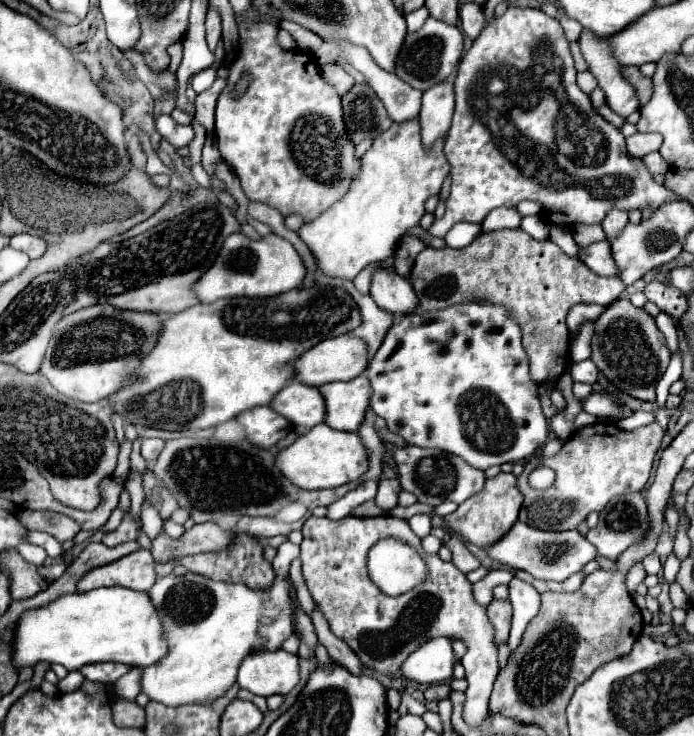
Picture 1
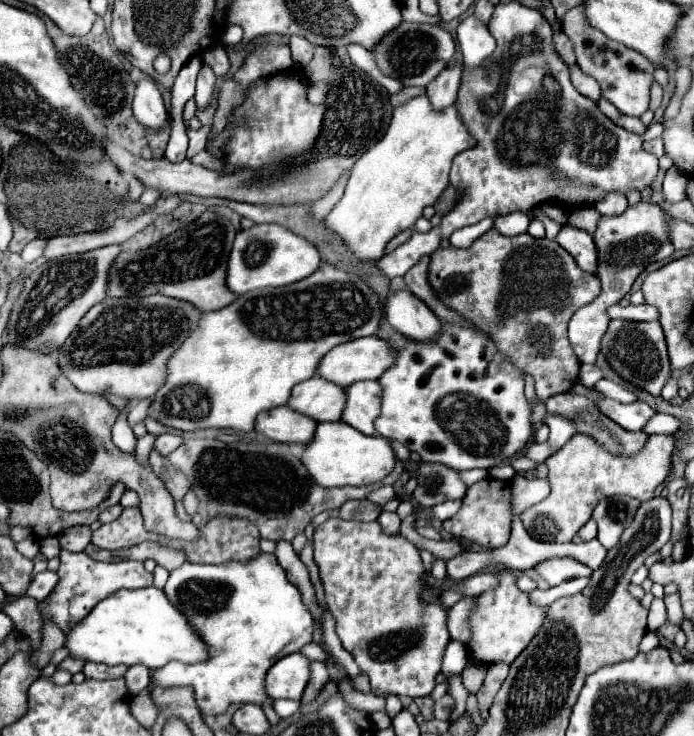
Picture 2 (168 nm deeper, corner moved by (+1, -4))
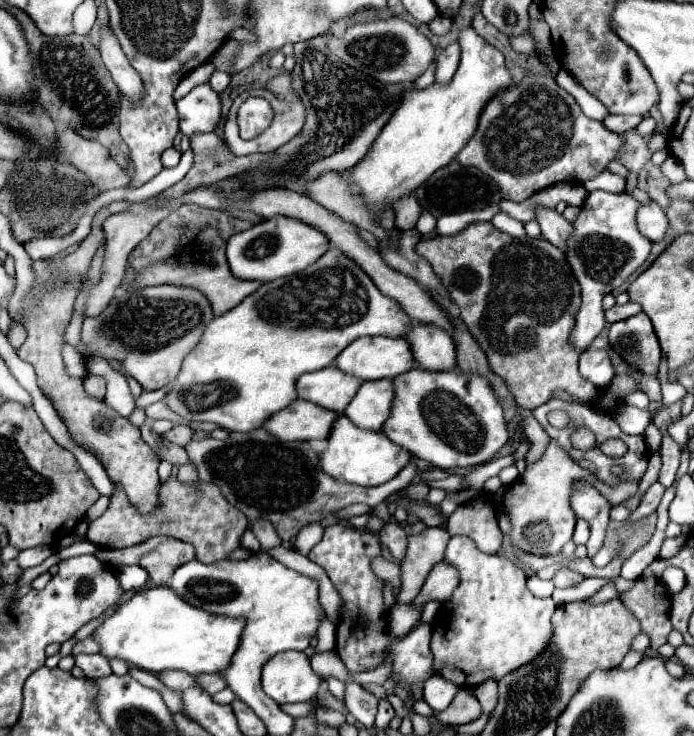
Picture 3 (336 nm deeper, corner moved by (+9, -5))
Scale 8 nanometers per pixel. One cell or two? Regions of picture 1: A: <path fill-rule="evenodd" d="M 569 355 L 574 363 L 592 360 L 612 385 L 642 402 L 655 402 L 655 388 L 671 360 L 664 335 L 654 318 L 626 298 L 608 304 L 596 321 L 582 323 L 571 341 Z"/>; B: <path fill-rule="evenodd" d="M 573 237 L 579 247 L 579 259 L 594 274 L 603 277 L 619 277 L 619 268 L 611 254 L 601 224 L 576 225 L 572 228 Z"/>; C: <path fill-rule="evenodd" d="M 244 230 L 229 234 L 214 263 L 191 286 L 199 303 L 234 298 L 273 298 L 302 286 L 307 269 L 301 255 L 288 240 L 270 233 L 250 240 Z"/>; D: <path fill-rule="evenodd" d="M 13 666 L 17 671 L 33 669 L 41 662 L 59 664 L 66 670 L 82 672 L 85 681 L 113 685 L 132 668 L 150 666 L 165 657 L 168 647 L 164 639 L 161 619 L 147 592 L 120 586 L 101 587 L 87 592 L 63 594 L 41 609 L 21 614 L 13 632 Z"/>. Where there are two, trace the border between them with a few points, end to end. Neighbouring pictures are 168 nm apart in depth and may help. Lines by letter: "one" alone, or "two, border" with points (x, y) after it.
A: two, border (593, 321), (593, 332), (590, 337), (590, 358)
B: two, border (606, 240), (593, 241), (588, 245), (579, 247)
C: one
D: two, border (78, 668), (86, 663), (99, 661), (125, 663), (131, 668)

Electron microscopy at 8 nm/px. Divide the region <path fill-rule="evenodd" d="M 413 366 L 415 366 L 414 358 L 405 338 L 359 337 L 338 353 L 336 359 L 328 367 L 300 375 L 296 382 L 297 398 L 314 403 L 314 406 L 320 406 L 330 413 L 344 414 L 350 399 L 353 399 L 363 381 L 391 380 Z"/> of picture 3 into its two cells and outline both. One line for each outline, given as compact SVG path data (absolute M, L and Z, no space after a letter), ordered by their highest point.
M363 336L351 342L341 353L336 355L333 366L346 375L362 381L373 381L379 379L393 379L401 373L405 373L410 367L415 366L411 348L405 338L392 338L382 336Z
M331 364L320 371L300 375L296 382L296 394L298 399L314 403L314 406L330 413L344 414L362 382L362 379L346 375Z

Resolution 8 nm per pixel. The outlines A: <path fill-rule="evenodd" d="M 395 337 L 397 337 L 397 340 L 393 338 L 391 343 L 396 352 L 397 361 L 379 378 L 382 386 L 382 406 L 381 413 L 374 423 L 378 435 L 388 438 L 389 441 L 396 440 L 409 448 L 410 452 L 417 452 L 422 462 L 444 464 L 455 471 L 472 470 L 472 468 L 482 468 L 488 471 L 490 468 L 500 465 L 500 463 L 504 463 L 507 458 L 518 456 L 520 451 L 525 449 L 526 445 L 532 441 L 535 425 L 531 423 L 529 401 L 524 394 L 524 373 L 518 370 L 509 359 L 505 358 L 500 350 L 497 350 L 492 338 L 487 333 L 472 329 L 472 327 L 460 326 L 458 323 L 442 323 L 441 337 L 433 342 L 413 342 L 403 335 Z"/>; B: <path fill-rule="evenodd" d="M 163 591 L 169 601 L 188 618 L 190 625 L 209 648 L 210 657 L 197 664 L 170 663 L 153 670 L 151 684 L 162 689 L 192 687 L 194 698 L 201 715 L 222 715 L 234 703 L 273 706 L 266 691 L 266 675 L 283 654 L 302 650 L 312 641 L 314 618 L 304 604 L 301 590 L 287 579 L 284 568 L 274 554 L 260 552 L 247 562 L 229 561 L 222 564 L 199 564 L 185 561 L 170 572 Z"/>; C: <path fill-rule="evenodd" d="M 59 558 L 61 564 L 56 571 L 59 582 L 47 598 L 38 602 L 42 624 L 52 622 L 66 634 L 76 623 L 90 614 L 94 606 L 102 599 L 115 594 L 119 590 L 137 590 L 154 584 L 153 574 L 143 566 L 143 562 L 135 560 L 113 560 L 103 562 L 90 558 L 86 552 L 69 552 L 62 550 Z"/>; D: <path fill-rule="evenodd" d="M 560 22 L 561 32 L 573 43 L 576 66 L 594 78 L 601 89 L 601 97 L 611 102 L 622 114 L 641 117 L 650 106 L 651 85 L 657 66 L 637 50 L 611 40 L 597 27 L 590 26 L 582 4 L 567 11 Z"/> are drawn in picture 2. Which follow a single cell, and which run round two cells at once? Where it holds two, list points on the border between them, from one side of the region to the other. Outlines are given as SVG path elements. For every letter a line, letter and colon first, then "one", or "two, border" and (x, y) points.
A: one
B: one
C: one
D: one

